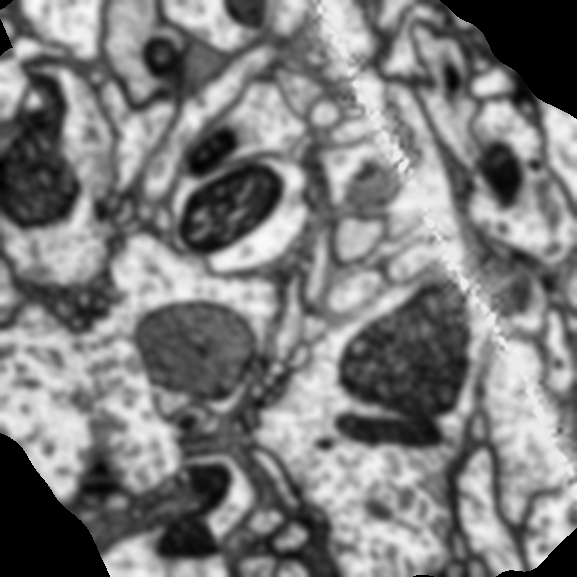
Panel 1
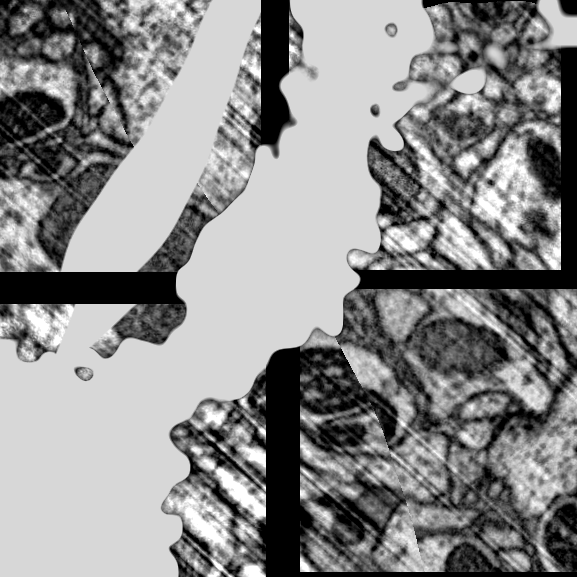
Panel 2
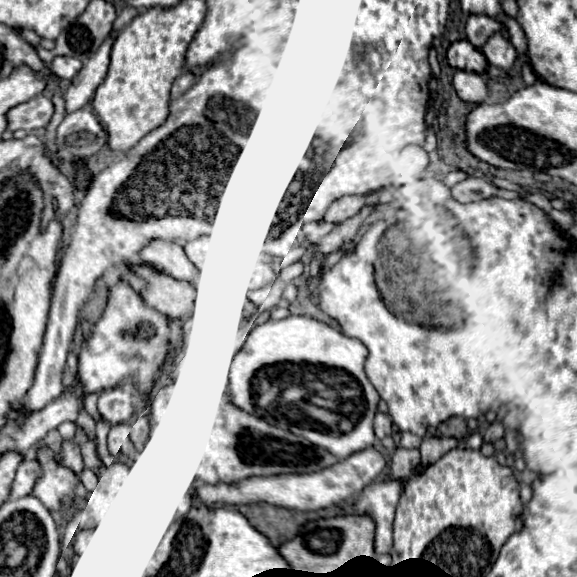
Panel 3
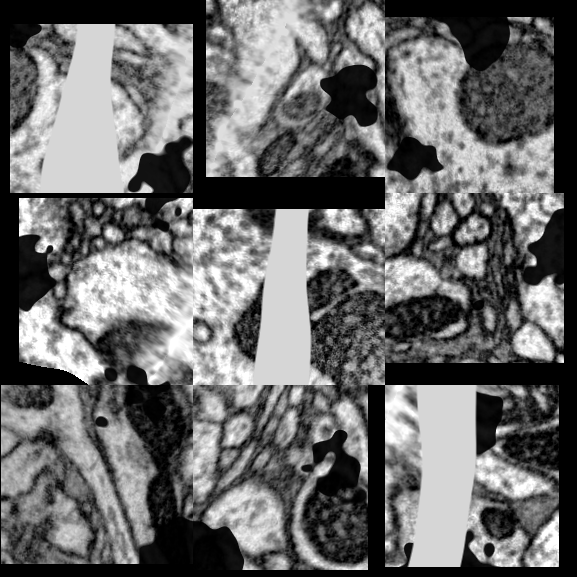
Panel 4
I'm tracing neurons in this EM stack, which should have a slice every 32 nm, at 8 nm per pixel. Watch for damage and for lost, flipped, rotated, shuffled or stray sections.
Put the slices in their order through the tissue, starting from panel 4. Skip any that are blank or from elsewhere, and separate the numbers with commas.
4, 3, 1, 2

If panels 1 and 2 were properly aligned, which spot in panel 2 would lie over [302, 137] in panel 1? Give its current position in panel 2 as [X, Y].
[440, 432]

